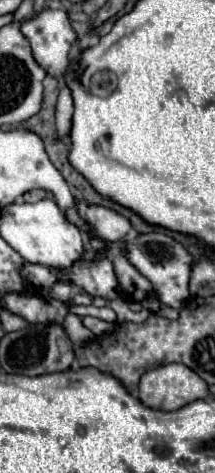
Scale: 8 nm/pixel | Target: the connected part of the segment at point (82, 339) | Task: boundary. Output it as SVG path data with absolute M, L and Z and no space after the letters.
M67 314L67 318L63 320L63 328L69 334L73 344L85 344L85 342L93 340L93 332L83 326L81 316L77 316L77 314Z

